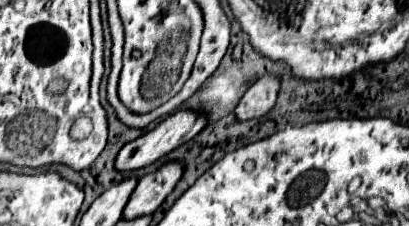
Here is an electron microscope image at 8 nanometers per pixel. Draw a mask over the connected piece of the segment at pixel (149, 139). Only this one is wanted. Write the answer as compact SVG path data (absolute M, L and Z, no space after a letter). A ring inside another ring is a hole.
M181 109L181 111L175 111L173 115L167 115L153 131L145 131L141 137L137 137L135 141L121 147L121 151L115 157L115 171L127 173L127 171L135 171L135 169L141 169L141 167L147 167L147 165L155 163L163 155L171 153L179 145L193 139L205 125L207 125L207 117L201 115L201 113L195 113L195 111Z

